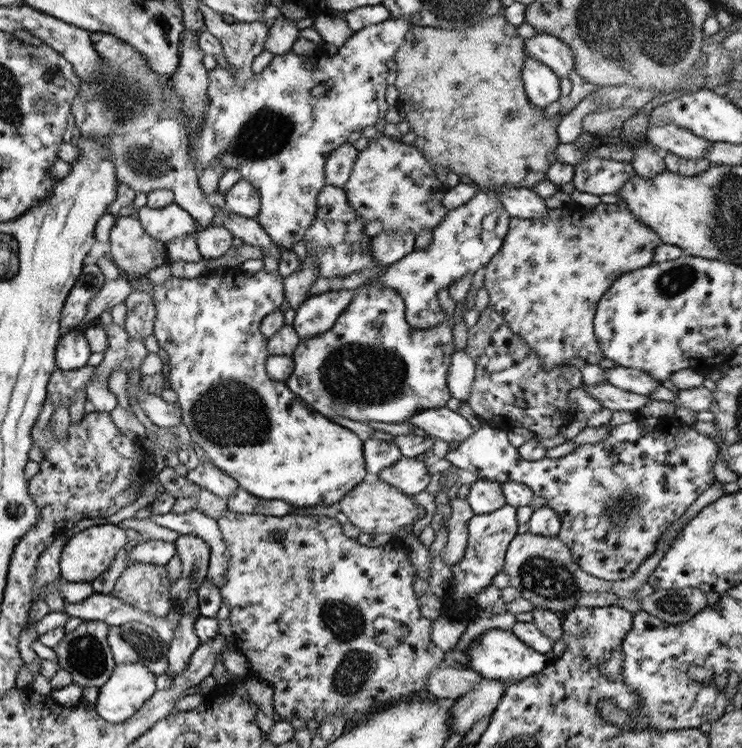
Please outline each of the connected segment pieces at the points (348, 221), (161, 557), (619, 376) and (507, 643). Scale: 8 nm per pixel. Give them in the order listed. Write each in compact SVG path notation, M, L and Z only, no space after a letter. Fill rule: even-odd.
M324 185L317 193L315 203L315 216L305 234L306 254L315 258L317 264L317 274L321 278L345 277L351 272L361 272L376 266L375 259L371 259L371 249L367 247L369 239L363 232L363 221L357 217L353 207L347 203L345 191L335 186Z
M145 540L145 542L138 542L128 553L128 566L130 564L149 564L163 568L175 554L174 541Z
M619 365L603 369L603 378L605 378L605 383L616 386L619 390L626 390L643 396L648 396L660 384L642 370Z
M491 628L475 637L465 650L468 667L475 670L483 679L497 680L504 683L515 683L521 679L531 678L543 670L548 660L545 654L531 650L520 642L509 629Z

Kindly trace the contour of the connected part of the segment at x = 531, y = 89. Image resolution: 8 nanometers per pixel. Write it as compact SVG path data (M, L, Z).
M524 54L520 78L531 105L544 109L551 102L561 100L558 77L549 69L549 66L529 54Z

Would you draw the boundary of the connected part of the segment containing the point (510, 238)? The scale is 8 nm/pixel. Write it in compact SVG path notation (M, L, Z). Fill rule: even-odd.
M571 202L568 203L568 205L569 210L565 210L565 208L561 207L548 209L547 213L537 219L509 217L508 229L503 238L503 244L501 244L493 258L485 265L483 278L482 287L485 288L489 295L488 306L491 306L497 314L501 315L501 318L505 320L505 324L507 324L511 332L518 334L518 336L527 343L527 346L529 346L533 352L537 353L537 357L539 357L539 361L541 361L541 367L543 367L545 371L554 370L554 368L562 366L569 358L582 358L589 364L599 364L599 361L603 358L603 354L601 354L601 350L599 350L599 346L595 340L592 325L592 318L595 314L597 302L603 297L603 294L606 292L605 290L611 286L611 282L619 275L651 264L653 262L654 249L661 243L659 236L655 236L649 228L645 228L645 224L641 224L639 220L635 220L633 214L631 214L623 204L619 204L618 202L614 204L599 203L593 208L585 209L585 212L589 212L589 214L583 214L583 210L581 210L581 222L577 222L577 226L565 224L565 222L571 222L571 220L567 220L567 218L571 218L571 216L577 216L577 218L579 218L577 205Z

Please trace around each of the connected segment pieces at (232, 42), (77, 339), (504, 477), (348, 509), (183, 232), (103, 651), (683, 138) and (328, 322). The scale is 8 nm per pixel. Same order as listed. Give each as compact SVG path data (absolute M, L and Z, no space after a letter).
M200 2L198 8L203 15L205 31L221 42L226 62L235 69L235 73L230 74L238 86L242 86L252 76L251 62L266 50L264 45L270 26L257 22L227 24L204 3Z
M74 327L61 332L53 360L55 368L61 370L77 370L87 364L87 358L92 352L85 340L81 328Z
M638 416L630 422L625 422L615 425L610 431L606 432L602 440L597 441L593 445L577 444L577 446L570 452L557 459L547 457L541 460L527 462L523 460L517 449L509 444L507 440L507 432L502 430L495 430L491 427L479 427L469 438L465 438L460 442L455 449L447 450L444 457L456 469L467 470L477 474L479 479L494 481L499 484L505 482L517 482L530 488L534 496L541 497L545 501L545 506L553 510L557 517L560 519L560 528L556 538L570 553L573 563L582 571L595 578L600 578L603 581L627 580L629 576L633 575L637 568L656 550L658 546L657 540L664 534L665 531L675 523L684 513L685 510L691 505L707 488L710 487L714 481L712 474L712 466L716 460L718 448L713 440L705 435L701 435L695 431L689 424L684 424L679 419L669 420L666 417L654 418Z
M376 479L375 482L362 481L349 490L336 505L347 521L357 527L363 534L394 534L404 526L411 526L418 510L412 498L402 494L395 487Z
M175 202L161 208L143 205L135 213L145 233L164 244L196 233L193 218Z
M97 620L82 621L75 630L64 634L63 638L52 648L57 656L56 663L65 672L69 672L72 682L77 686L99 688L111 676L116 664L106 641L109 628L107 624Z
M661 123L661 125L648 125L646 138L656 150L662 153L670 153L694 160L703 158L705 150L711 142L704 138L695 136L689 129L679 127L673 123Z
M356 290L325 292L307 297L294 310L292 329L299 338L312 337L331 328L335 318L356 296Z

